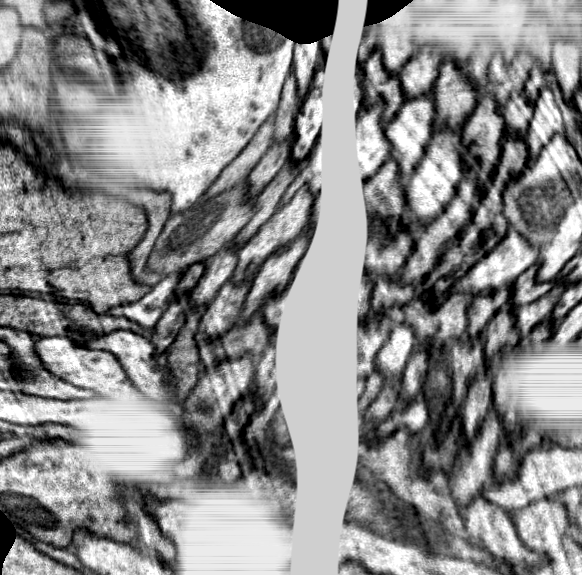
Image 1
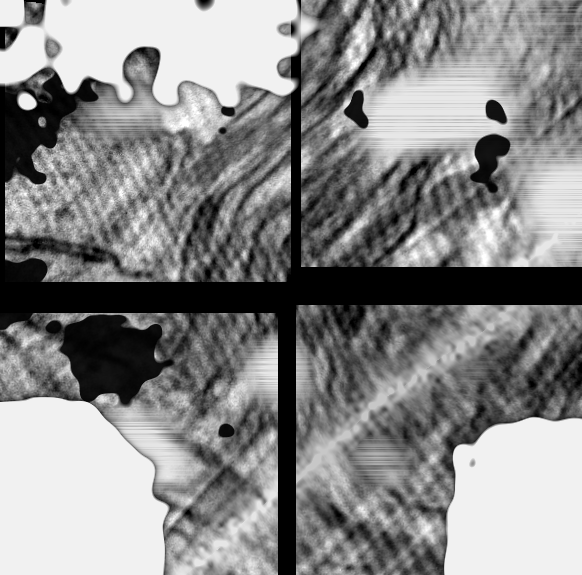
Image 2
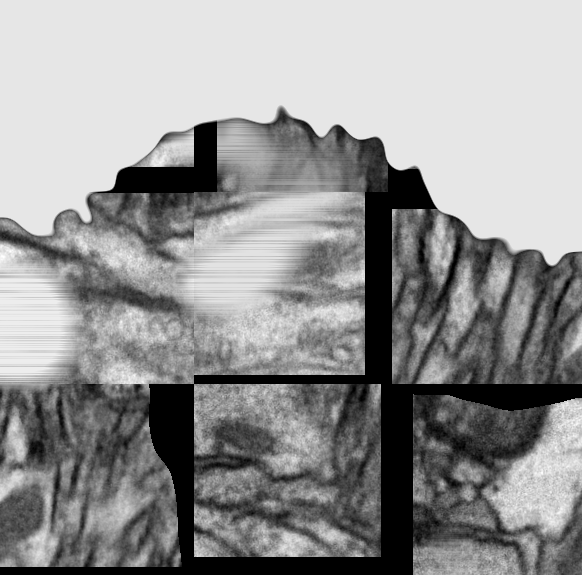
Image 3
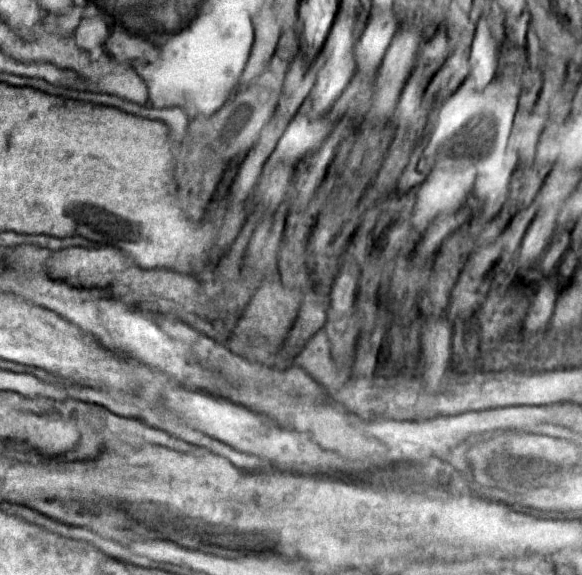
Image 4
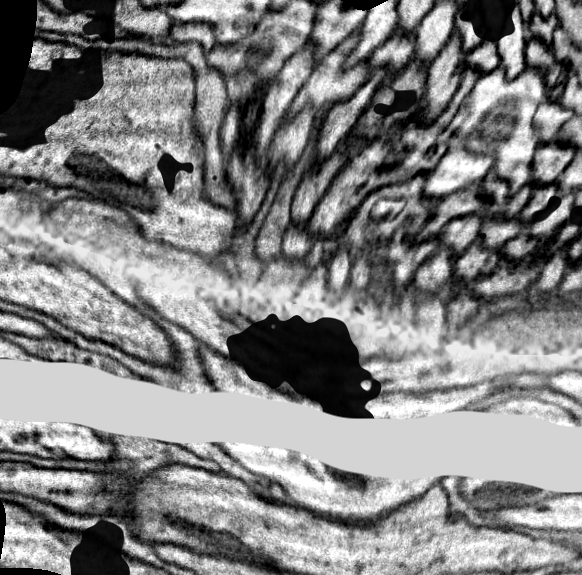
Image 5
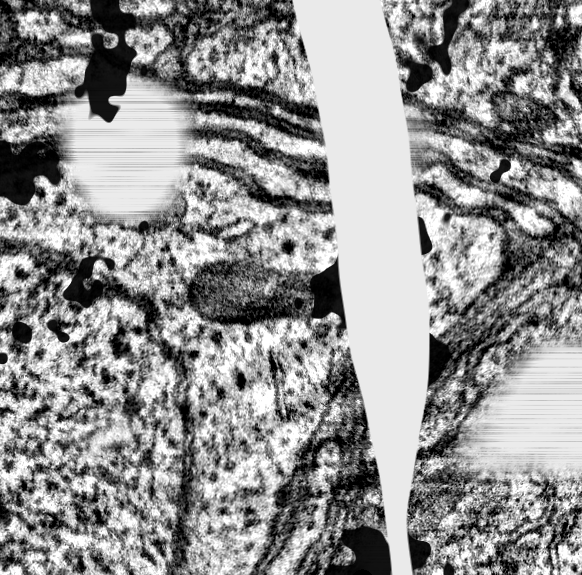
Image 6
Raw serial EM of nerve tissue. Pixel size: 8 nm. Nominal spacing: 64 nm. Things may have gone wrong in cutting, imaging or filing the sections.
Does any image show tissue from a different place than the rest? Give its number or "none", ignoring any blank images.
6

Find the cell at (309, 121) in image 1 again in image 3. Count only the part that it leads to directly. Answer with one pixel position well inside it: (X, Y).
(440, 246)

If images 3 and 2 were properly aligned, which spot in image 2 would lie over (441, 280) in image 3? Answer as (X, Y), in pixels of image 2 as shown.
(355, 63)

